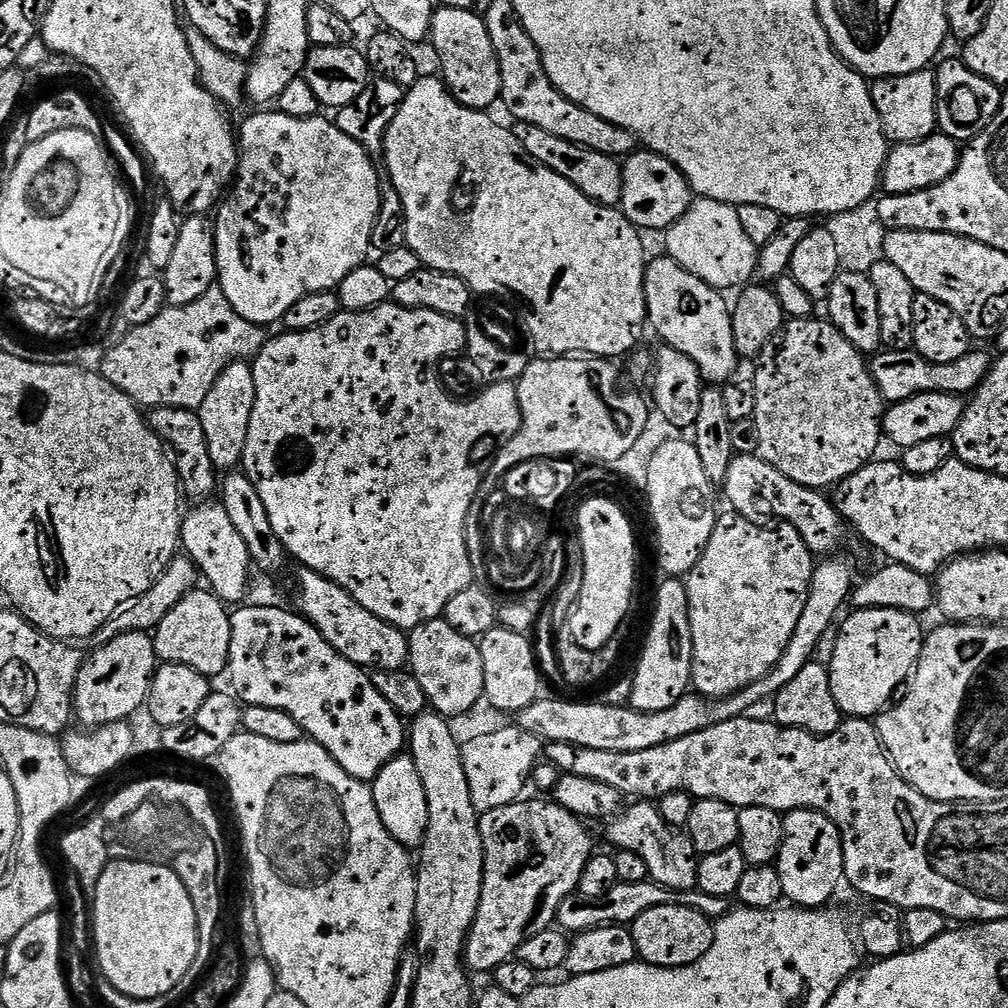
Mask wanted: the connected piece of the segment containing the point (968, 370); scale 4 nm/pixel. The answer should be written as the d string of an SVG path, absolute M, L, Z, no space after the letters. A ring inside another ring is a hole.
M880 350L871 357L870 367L881 396L889 405L894 405L919 392L949 392L955 396L967 397L984 381L993 363L993 357L990 358L979 350L962 354L962 358L954 358L954 362L930 362L918 355L915 350L906 352Z

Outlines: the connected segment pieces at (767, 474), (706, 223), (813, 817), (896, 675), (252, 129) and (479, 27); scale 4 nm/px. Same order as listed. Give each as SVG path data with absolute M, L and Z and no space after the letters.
M759 454L754 456L734 456L722 485L722 496L723 499L724 496L728 499L727 507L731 511L737 512L739 516L746 518L750 522L767 525L771 521L768 520L771 516L777 516L777 521L794 526L798 530L798 534L802 534L802 542L806 542L806 546L813 554L835 553L832 551L839 546L840 539L844 536L845 521L837 512L835 503L829 497L828 500L824 497L827 495L823 491L807 488L790 478L786 478L786 474L782 474L782 470L770 466L770 462L766 462Z
M703 198L693 199L686 214L682 214L678 222L666 229L664 238L664 244L668 247L665 248L667 256L678 262L678 266L690 270L694 278L702 278L702 282L714 289L739 290L757 275L758 249L754 242L750 242L742 221L738 219L737 205Z
M809 808L783 813L784 837L775 866L782 878L784 900L802 908L823 908L844 880L844 851L838 826L826 814Z
M861 608L851 614L845 615L844 624L842 620L839 625L833 662L827 666L830 690L845 717L875 718L893 703L902 685L915 672L926 632L920 629L916 621L919 619L913 613L902 610Z
M260 110L257 116L252 116L244 125L238 128L238 163L236 175L230 191L223 197L218 211L214 216L214 231L216 234L216 279L222 294L226 294L226 302L234 306L246 322L254 322L261 326L279 325L283 321L286 310L298 302L298 298L306 298L306 294L330 292L339 289L342 278L350 274L350 270L361 268L369 259L368 252L373 251L372 231L380 209L381 173L376 173L377 161L366 154L354 138L342 134L331 119L323 120L323 115L317 114L310 118L294 118L279 110Z
M437 7L432 13L432 34L430 45L436 51L436 60L440 63L439 75L447 86L449 94L467 108L491 109L492 103L500 100L502 90L502 74L498 66L498 54L494 54L494 42L490 42L490 30L486 30L483 15L470 10Z

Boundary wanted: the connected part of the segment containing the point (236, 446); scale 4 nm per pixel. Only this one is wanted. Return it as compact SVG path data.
M237 362L226 366L226 370L222 370L218 382L214 382L214 386L210 386L210 394L206 394L206 402L202 402L198 411L202 418L202 431L206 433L206 446L210 450L210 459L214 461L217 470L236 470L243 465L246 434L250 430L250 414L254 410L255 401L256 391L254 390L251 363Z

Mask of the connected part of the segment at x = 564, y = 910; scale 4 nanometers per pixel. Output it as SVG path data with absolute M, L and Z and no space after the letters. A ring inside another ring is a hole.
M649 878L642 882L616 884L614 890L602 894L602 898L586 898L577 890L564 899L562 906L558 906L555 923L568 934L582 933L608 925L631 926L638 918L638 914L646 914L646 910L654 906L686 906L690 910L698 910L703 916L715 922L728 913L730 900L726 896L711 896L699 890L679 892Z

